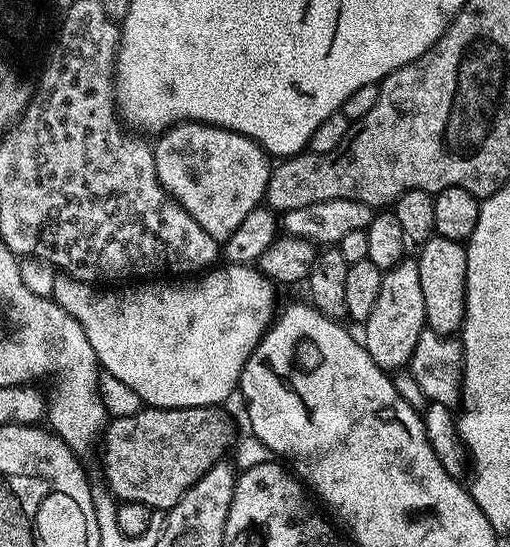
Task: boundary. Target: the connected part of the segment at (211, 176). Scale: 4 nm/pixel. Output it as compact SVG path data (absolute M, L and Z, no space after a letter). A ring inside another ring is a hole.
M184 121L165 130L153 142L152 148L154 158L156 159L156 175L160 179L164 191L168 191L168 195L172 195L172 199L176 199L176 203L180 203L180 207L184 207L184 211L188 211L188 215L192 215L192 219L196 219L196 223L200 223L200 227L204 227L204 231L208 231L208 235L212 235L219 243L225 243L232 235L232 231L236 231L236 227L240 227L240 223L244 223L244 218L248 216L248 211L257 209L263 204L266 188L268 187L268 179L270 178L272 161L266 150L261 149L252 139L248 139L239 133L233 133L231 129L221 129L215 125L203 125L200 121Z

